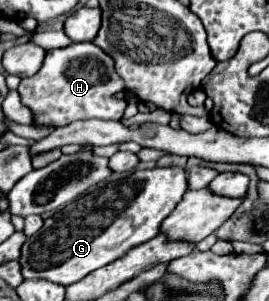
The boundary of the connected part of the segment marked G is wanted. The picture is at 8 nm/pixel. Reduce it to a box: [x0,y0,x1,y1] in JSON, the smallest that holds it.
[20,167,186,285]

